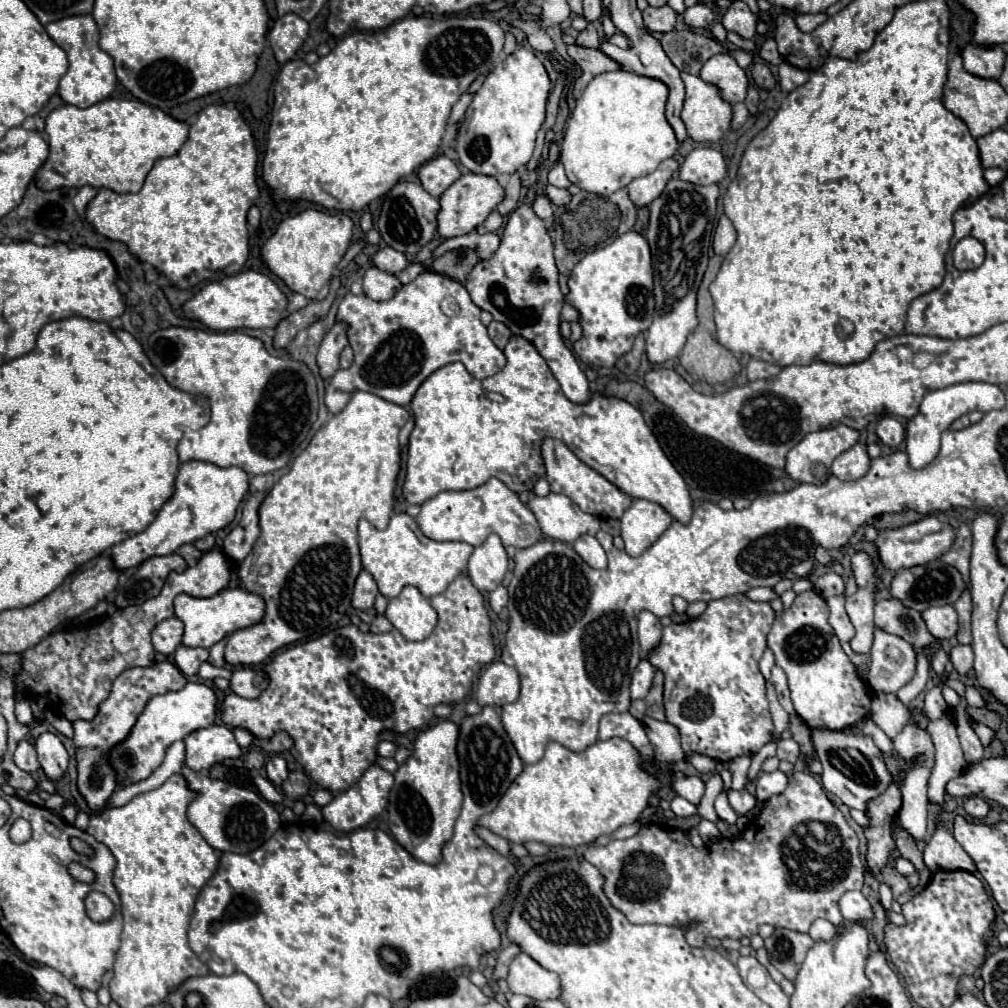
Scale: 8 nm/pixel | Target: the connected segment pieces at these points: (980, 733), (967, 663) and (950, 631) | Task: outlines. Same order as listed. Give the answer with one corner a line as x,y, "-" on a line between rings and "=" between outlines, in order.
970,720
970,726
972,726
972,730
976,732
976,736
978,736
982,742
983,747
989,746
994,740
994,730
990,730
988,726
984,726
984,724
980,724
980,722
976,724
976,722
972,722
972,720
=
958,644
958,646
954,646
952,652
950,652
950,660
952,660
952,664
954,664
954,670
956,670
960,676
964,676
964,674
968,674
968,670
972,668
974,652
972,652
970,646
=
932,606
922,612
924,622
932,636
938,640
952,638
958,632
958,614
952,606

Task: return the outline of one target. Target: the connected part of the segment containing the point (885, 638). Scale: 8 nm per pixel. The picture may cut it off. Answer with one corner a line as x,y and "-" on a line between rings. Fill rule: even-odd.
874,630
868,684
875,692
896,693
916,672
916,652
900,636

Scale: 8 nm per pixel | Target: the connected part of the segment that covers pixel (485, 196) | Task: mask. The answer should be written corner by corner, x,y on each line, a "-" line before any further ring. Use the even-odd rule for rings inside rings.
464,174
460,176
442,196
440,196
440,212
438,212
438,236
454,238
468,232
474,232
478,224
482,224
488,214
502,202
504,188
492,176
482,174

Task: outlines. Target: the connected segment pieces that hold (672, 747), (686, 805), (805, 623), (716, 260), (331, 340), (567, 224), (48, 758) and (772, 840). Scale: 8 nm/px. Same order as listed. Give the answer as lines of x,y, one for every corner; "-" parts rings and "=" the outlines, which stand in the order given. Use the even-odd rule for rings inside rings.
648,716
642,720
642,724
644,724
644,730
654,748
656,762
672,764
672,762
684,760
684,750
680,746
680,732
672,724
658,722
=
674,796
672,798
672,812
676,816
694,816
696,814
696,806
690,804
686,798
682,796
=
816,590
798,594
792,606
774,620
768,634
768,646
776,656
776,664
788,676
798,716
810,728
844,730
870,716
872,690
858,676
854,664
842,650
840,640
828,624
828,604
=
712,256
710,262
708,262
708,270
702,278
702,284
698,288
698,308
696,308
696,314
698,314
698,326
692,330
692,334
688,336
688,342
680,354
680,364
682,368
688,372
688,374
696,374
700,380
708,382
708,384
716,384
716,382
726,382
730,378
734,378
738,372
740,372
740,362
736,360
736,356
726,350
724,346
720,346
714,338
714,304
712,304
712,298
710,298
710,292
708,292
708,286
710,282
716,278
718,270
720,270
720,264
722,264
722,258
720,256
=
336,322
334,328
324,336
324,340
320,344
320,350
318,350
318,356
316,356
316,362
318,362
318,368
320,368
320,376
324,380
330,380
336,374
338,358
340,358
340,352
342,352
344,346
348,346
346,326
=
618,190
610,196
598,196
592,192
578,192
568,206
562,206
554,214
554,226
552,226
552,238
554,238
554,254
556,264
560,270
560,288
566,294
568,286
566,280
570,276
570,270
584,258
584,254
612,244
620,234
632,230
636,222
636,206
628,198
626,190
=
50,732
40,734
40,738
36,740
36,750
38,750
38,760
44,774
50,780
62,778
62,774
68,768
68,752
64,744
58,740
58,736
=
794,772
782,794
768,798
758,820
744,830
740,838
720,838
718,842
694,848
684,830
668,830
658,824
644,824
636,836
612,840
606,846
588,846
584,858
604,876
604,894
616,910
632,924
690,926
684,936
690,946
700,948
706,936
712,938
750,938
758,934
760,924
808,932
816,918
844,926
838,900
848,890
862,890
864,862
858,852
858,836
846,816
828,800
820,782
808,772

